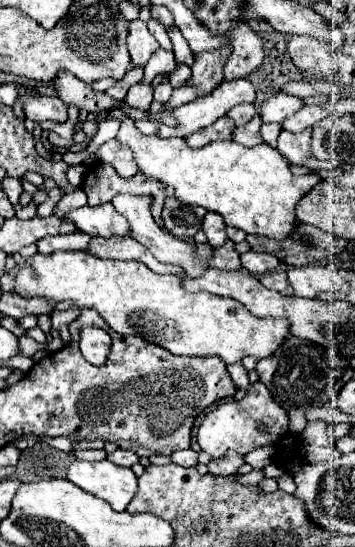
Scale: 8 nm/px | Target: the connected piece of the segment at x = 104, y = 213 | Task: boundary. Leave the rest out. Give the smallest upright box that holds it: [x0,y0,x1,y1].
[67,204,129,236]

